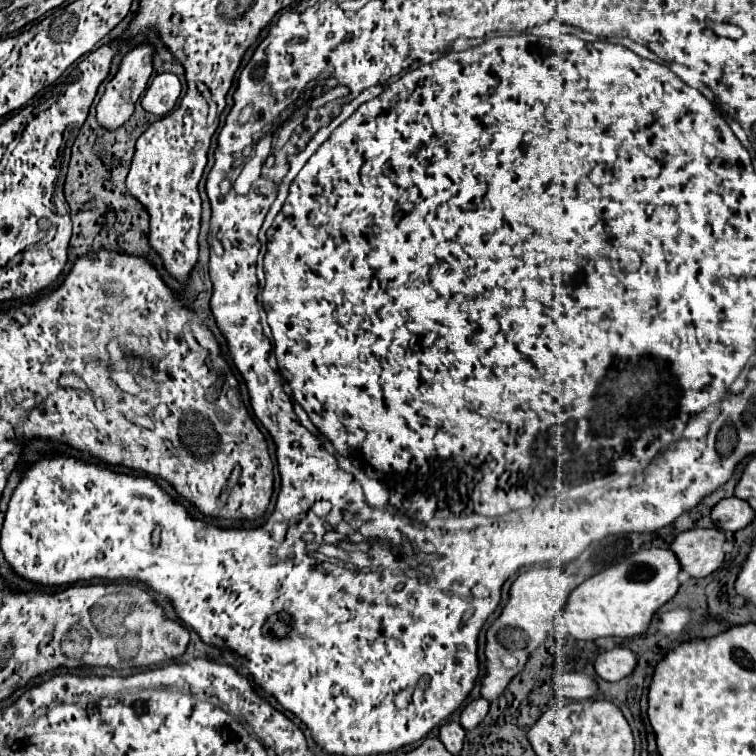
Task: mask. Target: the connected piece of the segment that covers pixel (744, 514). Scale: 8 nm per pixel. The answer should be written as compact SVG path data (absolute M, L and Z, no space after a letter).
M735 496L723 498L719 504L711 508L711 520L717 530L741 530L745 528L755 516L755 510L745 502Z

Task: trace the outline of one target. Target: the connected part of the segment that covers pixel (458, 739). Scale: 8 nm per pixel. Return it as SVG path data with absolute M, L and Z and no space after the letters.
M447 722L439 728L439 740L445 744L445 748L451 754L457 754L461 750L463 738L465 738L465 730L457 722Z

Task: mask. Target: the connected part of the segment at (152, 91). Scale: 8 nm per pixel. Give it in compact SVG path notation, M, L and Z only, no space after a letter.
M159 74L145 90L141 106L149 114L165 116L175 108L179 94L181 94L179 78L175 74Z

